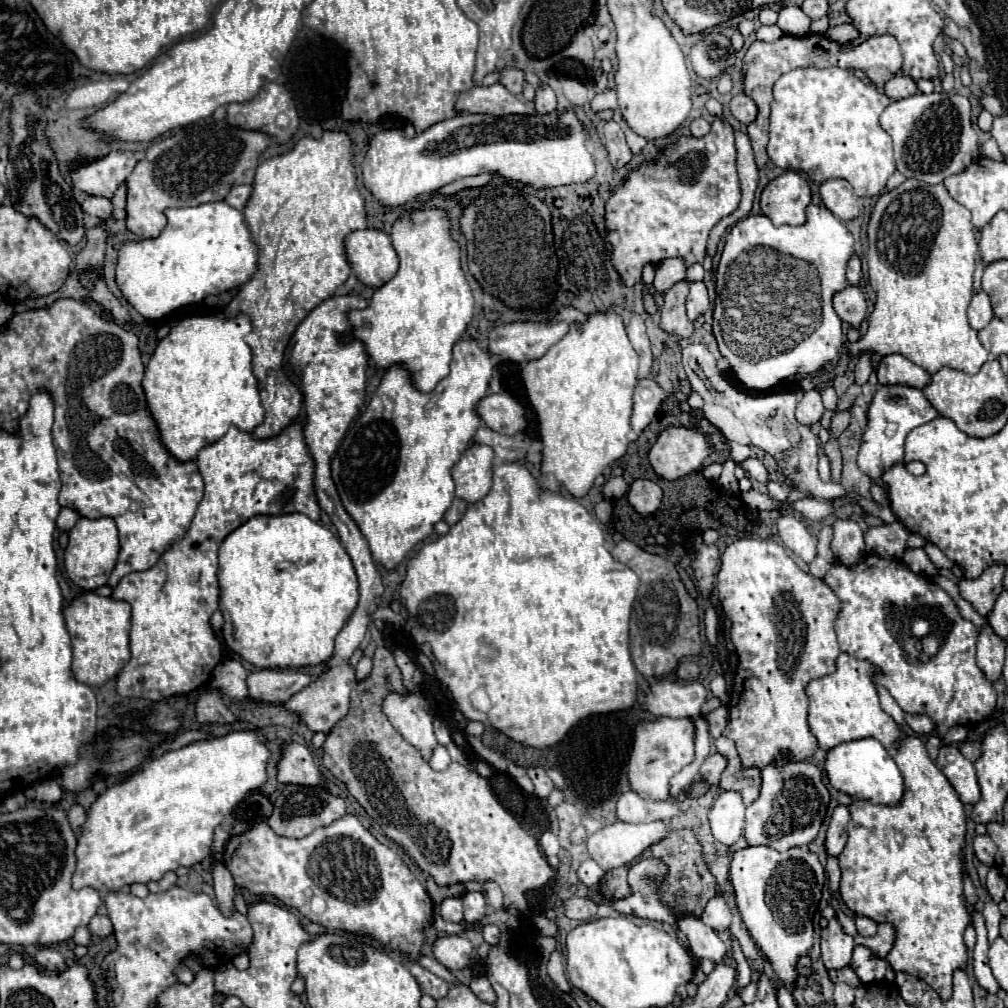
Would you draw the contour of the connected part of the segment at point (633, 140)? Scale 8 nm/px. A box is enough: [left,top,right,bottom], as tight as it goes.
[626,128,646,154]

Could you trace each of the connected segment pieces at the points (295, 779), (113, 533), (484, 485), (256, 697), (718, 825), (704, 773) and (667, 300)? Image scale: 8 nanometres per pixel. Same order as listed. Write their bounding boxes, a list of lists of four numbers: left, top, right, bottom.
[[278,742,324,786],[64,518,118,592],[452,444,494,502],[248,670,312,704],[708,790,746,846],[700,752,728,784],[660,280,694,338]]

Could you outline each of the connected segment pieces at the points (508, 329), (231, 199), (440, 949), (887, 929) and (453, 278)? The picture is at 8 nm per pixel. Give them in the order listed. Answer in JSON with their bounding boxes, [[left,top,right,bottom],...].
[[488,306,586,364],[224,184,252,210],[432,934,472,972],[856,924,896,958],[348,210,474,394]]

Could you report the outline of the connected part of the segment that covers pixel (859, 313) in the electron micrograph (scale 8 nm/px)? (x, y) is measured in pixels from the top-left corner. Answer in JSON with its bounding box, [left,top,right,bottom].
[834,286,866,328]

